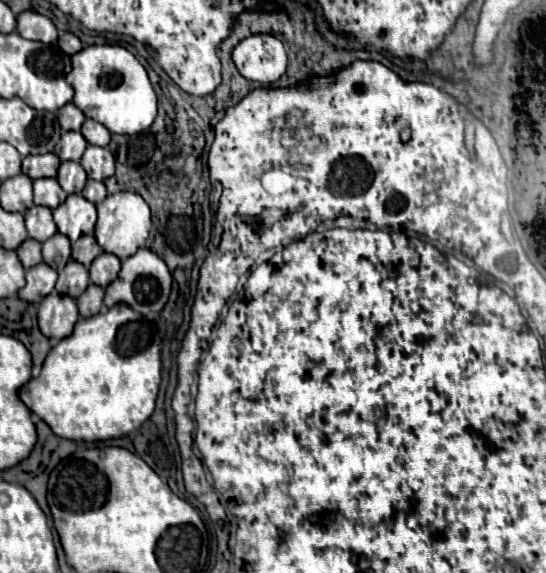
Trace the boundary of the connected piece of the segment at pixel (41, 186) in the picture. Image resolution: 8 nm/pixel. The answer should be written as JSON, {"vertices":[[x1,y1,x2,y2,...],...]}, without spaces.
{"vertices":[[40,178,34,180,34,204,38,206,48,206,48,208,58,208,60,204,60,184,54,178]]}

